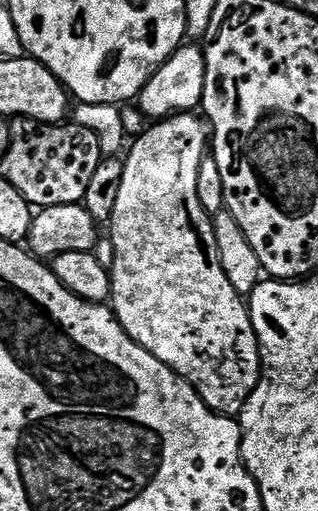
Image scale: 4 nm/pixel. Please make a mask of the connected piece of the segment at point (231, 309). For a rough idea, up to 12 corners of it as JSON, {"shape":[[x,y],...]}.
{"shape":[[199,115],[123,157],[110,307],[236,418],[260,340],[198,202]]}

